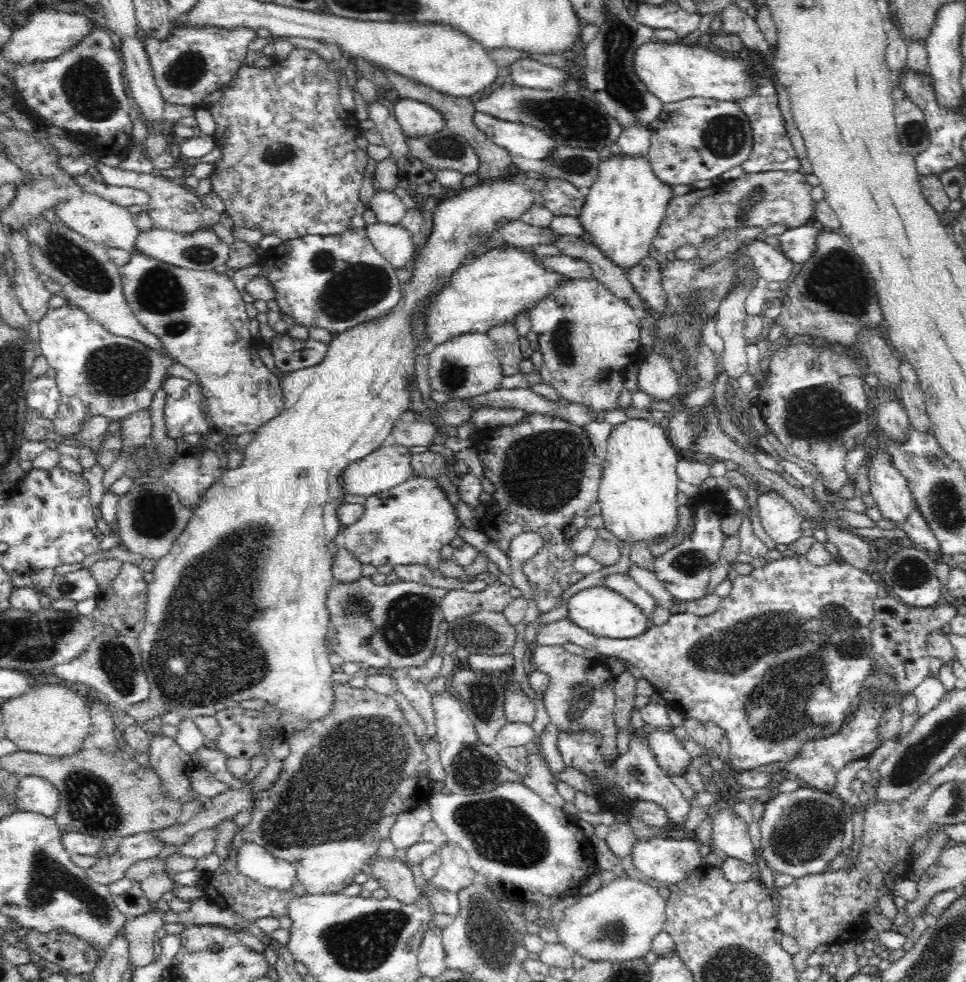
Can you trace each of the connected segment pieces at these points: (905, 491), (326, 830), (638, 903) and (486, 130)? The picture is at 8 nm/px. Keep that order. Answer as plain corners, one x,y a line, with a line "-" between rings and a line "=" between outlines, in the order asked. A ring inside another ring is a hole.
878,448
868,465
870,493
876,500
884,520
894,521
897,526
906,522
914,506
913,497
906,479
892,465
886,451
=
333,682
334,706
330,714
314,720
306,730
286,737
289,755
283,762
280,775
268,790
260,792
252,808
252,820
236,831
229,855
211,873
204,875
204,896
242,915
247,921
258,918
280,918
287,912
288,902
304,894
336,894
353,883
354,876
367,867
368,860
380,844
377,826
380,818
411,811
428,800
432,794
432,779
428,778
429,758
424,745
416,741
412,727
394,698
374,692
364,686
354,688
347,683
-
244,843
262,845
272,856
291,862
296,868
296,882
284,890
268,889
252,878
236,872
232,850
=
627,875
581,895
574,905
565,908
555,928
558,943
573,954
580,954
585,962
622,963
644,959
654,937
664,930
665,920
665,900
657,888
=
480,111
473,114
473,123
488,140
514,156
545,160
558,148
554,139
532,126
500,120

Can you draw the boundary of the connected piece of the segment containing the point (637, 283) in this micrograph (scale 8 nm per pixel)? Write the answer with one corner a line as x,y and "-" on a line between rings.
646,256
626,273
635,293
654,311
664,312
668,302
662,289
661,263
651,256

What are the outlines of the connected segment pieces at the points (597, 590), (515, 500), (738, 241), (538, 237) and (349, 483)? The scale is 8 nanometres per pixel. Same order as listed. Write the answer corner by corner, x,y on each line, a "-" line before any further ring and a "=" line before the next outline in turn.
599,584
579,591
568,600
568,619
590,635
612,639
630,639
644,634
648,630
647,618
636,606
625,596
607,586
=
532,413
514,426
486,428
479,432
480,438
472,442
472,448
478,451
483,474
494,484
496,491
492,494
493,504
486,506
484,517
479,519
477,530
496,543
506,555
516,536
534,532
544,538
544,547
536,556
526,560
522,569
534,591
540,613
551,612
558,606
557,602
561,600
560,595
564,590
584,577
574,567
577,556
569,547
571,540
564,537
563,530
577,516
589,518
601,514
599,484
603,478
604,459
594,455
590,449
588,432
584,427
552,415
=
743,226
736,228
725,228
719,232
714,238
707,238
703,244
698,248
697,255
704,260
704,264
711,264
717,262
721,258
730,253
735,253
741,247
742,242
746,239
756,237
764,230
761,226
=
522,219
500,221
495,232
500,234
510,247
532,248
537,244
553,244
557,234
550,227
539,227
524,223
=
397,443
390,446
380,446
364,458
351,462
341,474
344,495
365,496
368,499
374,494
382,493
384,490
391,490
393,487
407,482
413,473
411,465
412,450
410,447

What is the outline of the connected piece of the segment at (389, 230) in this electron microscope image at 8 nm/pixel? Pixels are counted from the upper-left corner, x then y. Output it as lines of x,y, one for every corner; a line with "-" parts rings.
376,222
365,227
367,237
371,240
374,248
396,269
408,269
416,256
412,235
399,222
396,225

